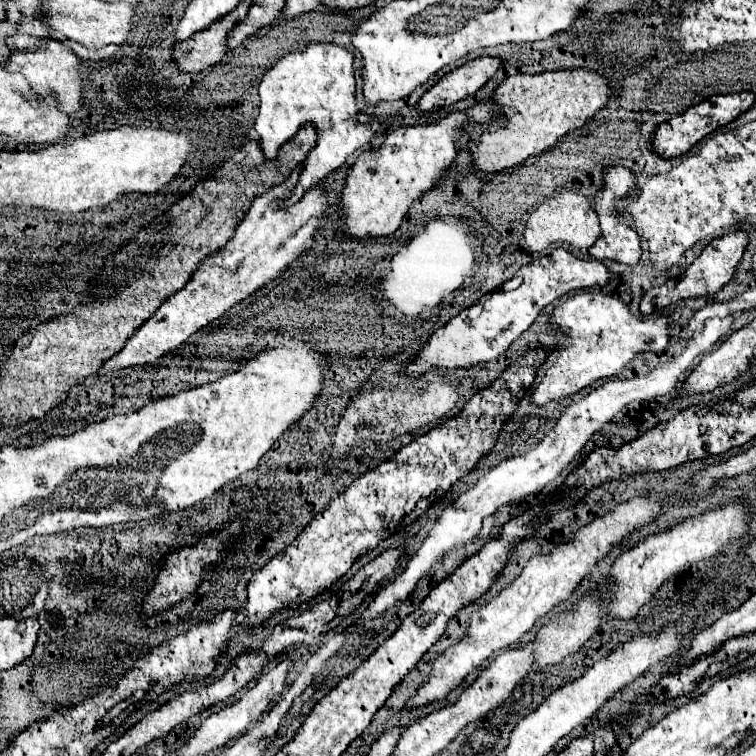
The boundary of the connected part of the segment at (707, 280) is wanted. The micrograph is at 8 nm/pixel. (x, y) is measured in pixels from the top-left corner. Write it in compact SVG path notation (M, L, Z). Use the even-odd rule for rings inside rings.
M734 231L734 233L722 235L722 237L714 239L712 243L708 243L704 247L704 251L694 259L694 263L684 271L684 275L678 277L676 283L680 287L680 299L708 295L708 293L716 293L718 289L722 289L732 279L738 263L742 261L746 245L748 245L748 233L746 231Z

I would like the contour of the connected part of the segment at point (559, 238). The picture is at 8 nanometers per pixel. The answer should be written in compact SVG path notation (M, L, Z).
M562 189L562 191L554 193L554 197L544 201L542 205L538 205L534 209L532 221L528 217L526 229L524 229L526 245L532 251L542 251L552 245L566 245L572 249L588 249L594 245L594 241L598 237L600 237L598 215L592 209L590 199L582 191L570 191L570 189Z

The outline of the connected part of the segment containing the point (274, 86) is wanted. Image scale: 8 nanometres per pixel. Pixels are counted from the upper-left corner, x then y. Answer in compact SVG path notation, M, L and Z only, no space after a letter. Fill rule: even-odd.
M310 43L300 53L284 55L282 59L276 61L276 65L272 69L268 69L264 73L258 91L260 91L260 113L256 117L256 131L260 133L260 143L262 143L266 159L276 157L278 147L282 143L286 143L288 139L292 139L300 125L314 123L314 127L318 131L318 143L310 151L308 159L304 161L306 165L304 165L304 171L300 175L300 181L298 181L292 197L286 201L286 205L296 203L304 195L306 189L310 189L320 179L324 179L326 175L336 171L346 161L348 155L352 155L354 151L358 151L360 147L370 143L374 133L380 129L378 117L364 115L362 111L358 111L358 107L356 107L356 83L354 83L354 55L336 43Z

